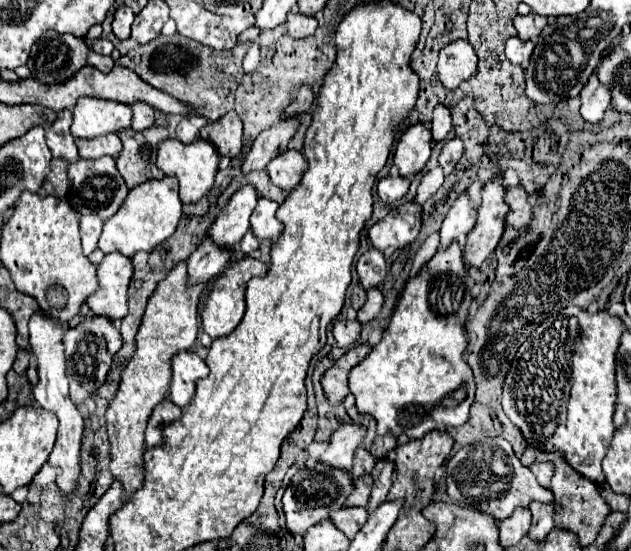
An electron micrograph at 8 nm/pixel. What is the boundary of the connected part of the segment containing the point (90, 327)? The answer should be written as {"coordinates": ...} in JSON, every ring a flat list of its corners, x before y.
{"coordinates":[[86,318,78,326,72,326,64,334,66,350,66,376,70,382,70,398,76,406,86,402,90,396,96,396,98,388,106,382,106,376,112,368,112,358,122,346,120,332,106,318]]}

